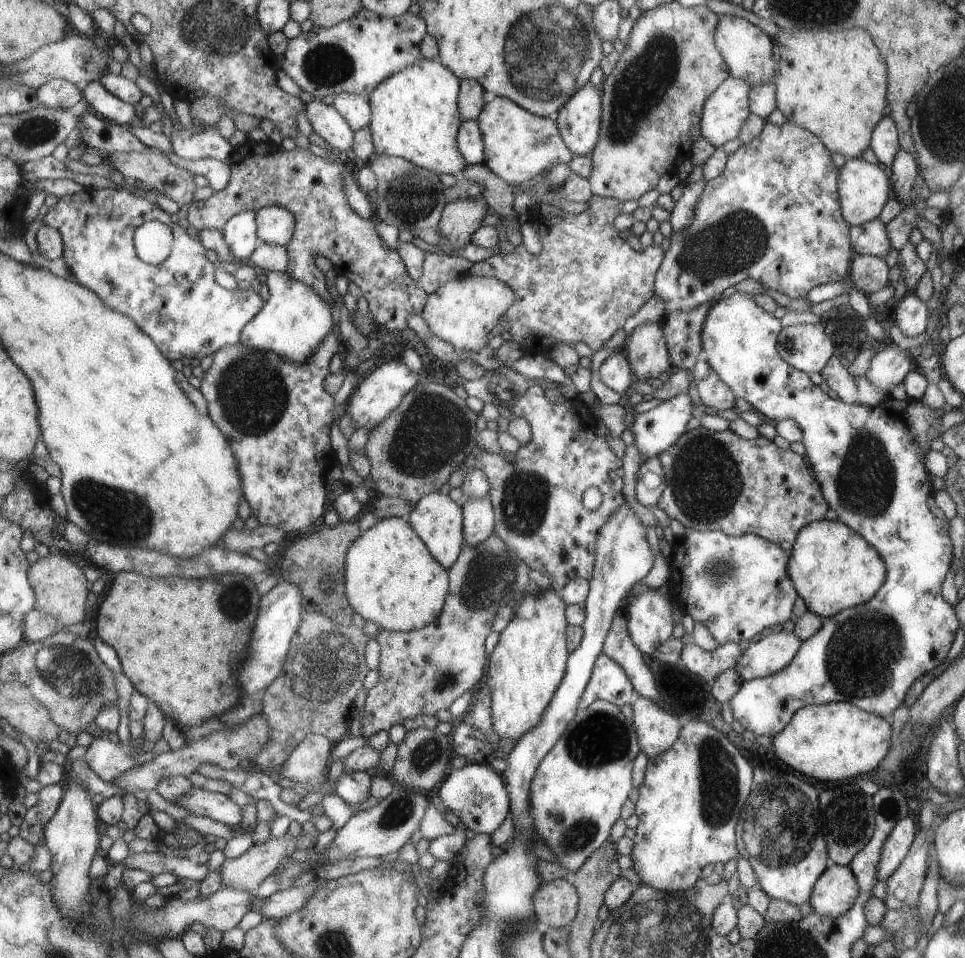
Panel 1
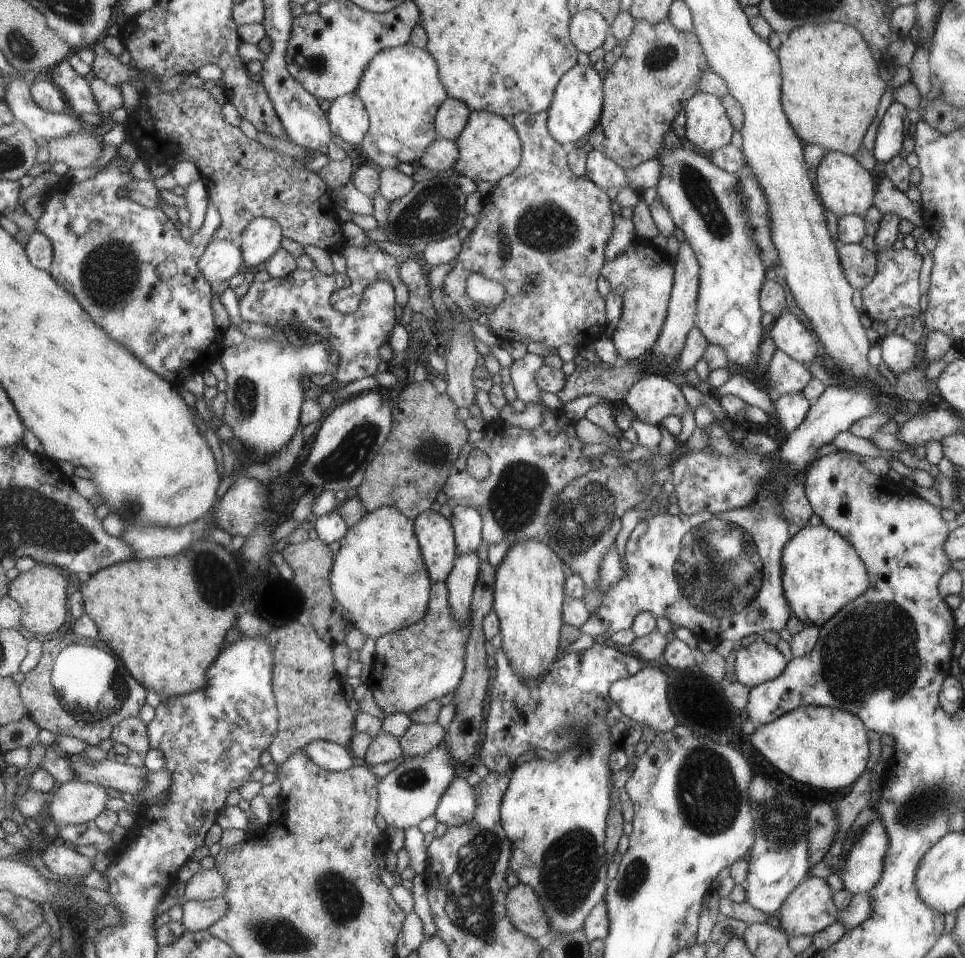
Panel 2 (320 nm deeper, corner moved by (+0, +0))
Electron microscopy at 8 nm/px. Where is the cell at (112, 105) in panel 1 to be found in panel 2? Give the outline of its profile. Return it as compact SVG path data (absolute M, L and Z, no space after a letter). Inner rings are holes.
M68 58L52 68L47 76L62 88L69 104L69 110L73 113L78 115L83 112L98 115L101 113L91 83L89 84L87 78L80 76L73 70Z

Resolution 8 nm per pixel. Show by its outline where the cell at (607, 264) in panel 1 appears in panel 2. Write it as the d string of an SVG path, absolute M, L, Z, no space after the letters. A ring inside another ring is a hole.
M548 111L538 113L522 112L516 114L511 120L516 126L521 140L524 144L524 155L522 163L511 174L501 179L496 188L483 198L483 207L481 213L477 216L478 221L473 230L469 232L469 236L464 239L462 249L456 256L455 266L444 277L444 293L447 294L451 301L457 304L462 309L462 312L470 319L476 320L481 314L486 314L489 318L489 326L497 334L503 342L521 342L524 345L531 342L541 342L547 347L552 347L558 350L563 345L573 345L576 351L580 348L589 346L599 336L604 335L604 326L606 321L604 298L597 292L596 282L600 276L599 267L603 266L603 246L607 239L611 236L611 224L613 224L613 214L609 210L609 198L607 194L599 188L599 185L593 184L584 175L577 177L572 171L571 164L568 162L570 147L561 144L553 138L552 132L548 125ZM473 273L479 273L486 276L492 281L500 282L506 288L506 297L500 305L496 307L488 307L487 305L479 304L473 300L468 293L468 278Z

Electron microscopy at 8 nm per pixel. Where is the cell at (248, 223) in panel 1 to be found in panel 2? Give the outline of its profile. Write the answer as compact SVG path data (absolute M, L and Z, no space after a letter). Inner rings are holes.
M213 239L200 260L204 277L211 282L225 282L245 270L241 242L230 239Z

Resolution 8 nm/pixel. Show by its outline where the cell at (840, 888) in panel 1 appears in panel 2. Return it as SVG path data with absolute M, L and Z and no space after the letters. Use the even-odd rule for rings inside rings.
M805 878L781 903L779 929L789 936L813 936L823 931L837 920L838 910L832 896L825 879Z

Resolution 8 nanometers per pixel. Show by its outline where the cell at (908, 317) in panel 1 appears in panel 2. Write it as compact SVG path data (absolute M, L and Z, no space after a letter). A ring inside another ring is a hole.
M893 333L880 338L877 346L881 350L884 365L893 373L900 373L913 366L913 358L917 345L906 340L901 335Z

